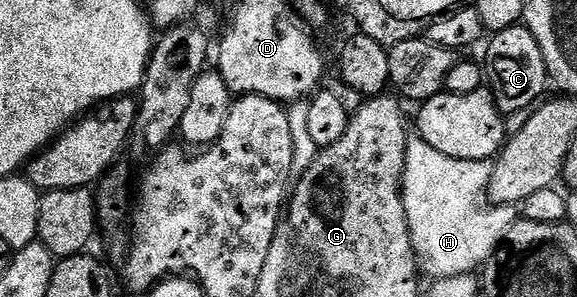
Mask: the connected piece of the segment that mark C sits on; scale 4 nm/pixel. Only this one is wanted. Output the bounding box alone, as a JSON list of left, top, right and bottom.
[488,25,550,117]

